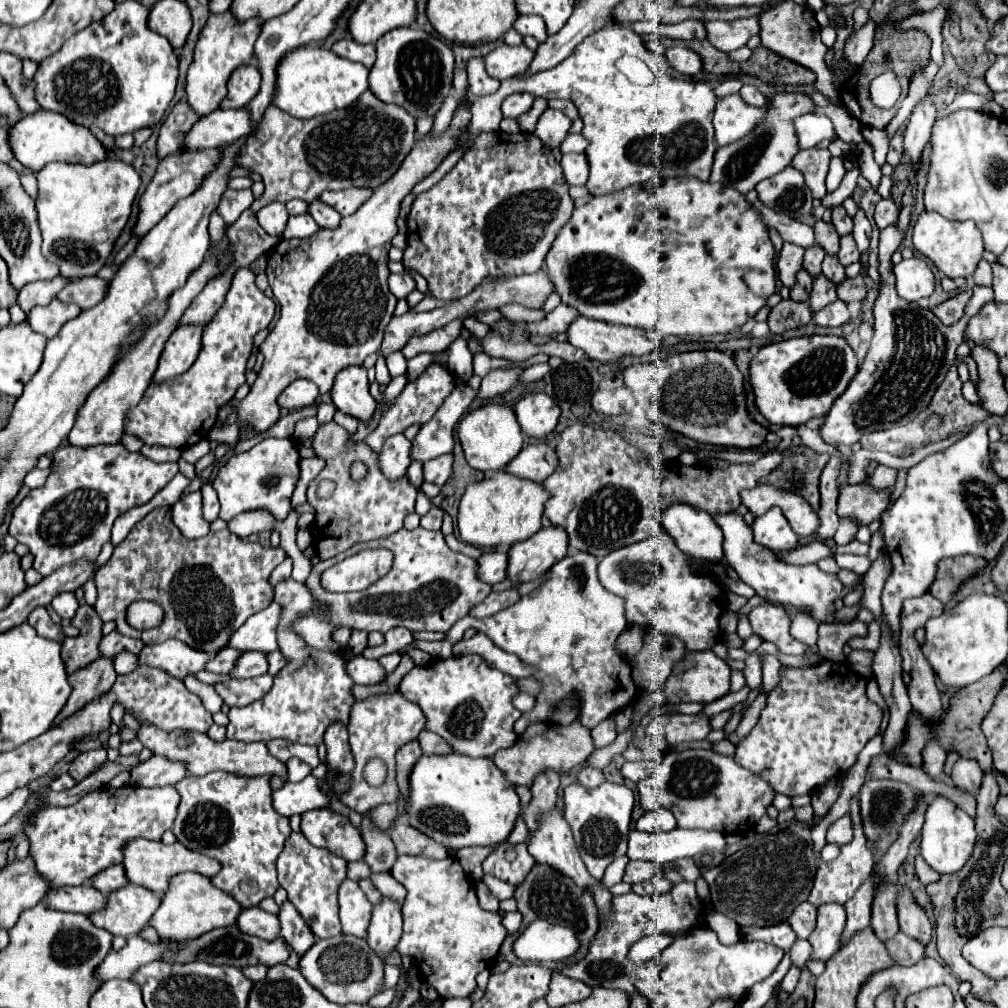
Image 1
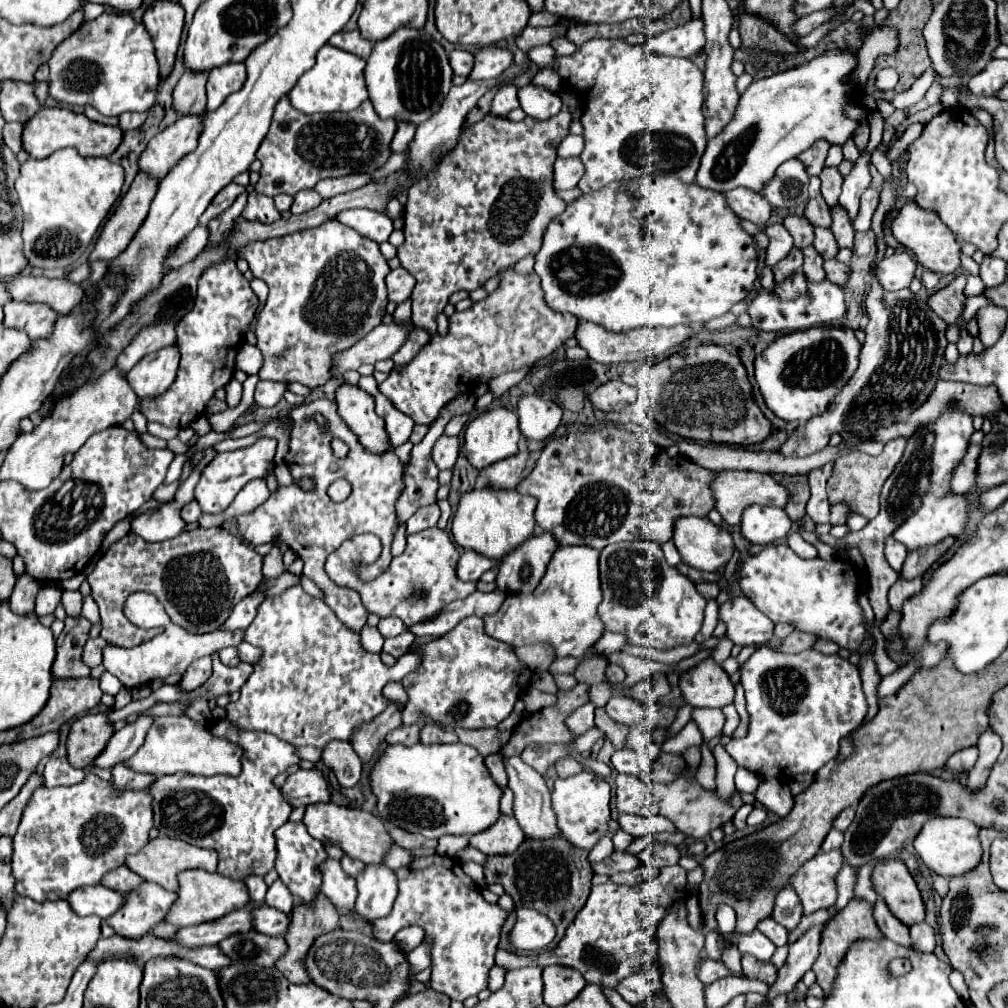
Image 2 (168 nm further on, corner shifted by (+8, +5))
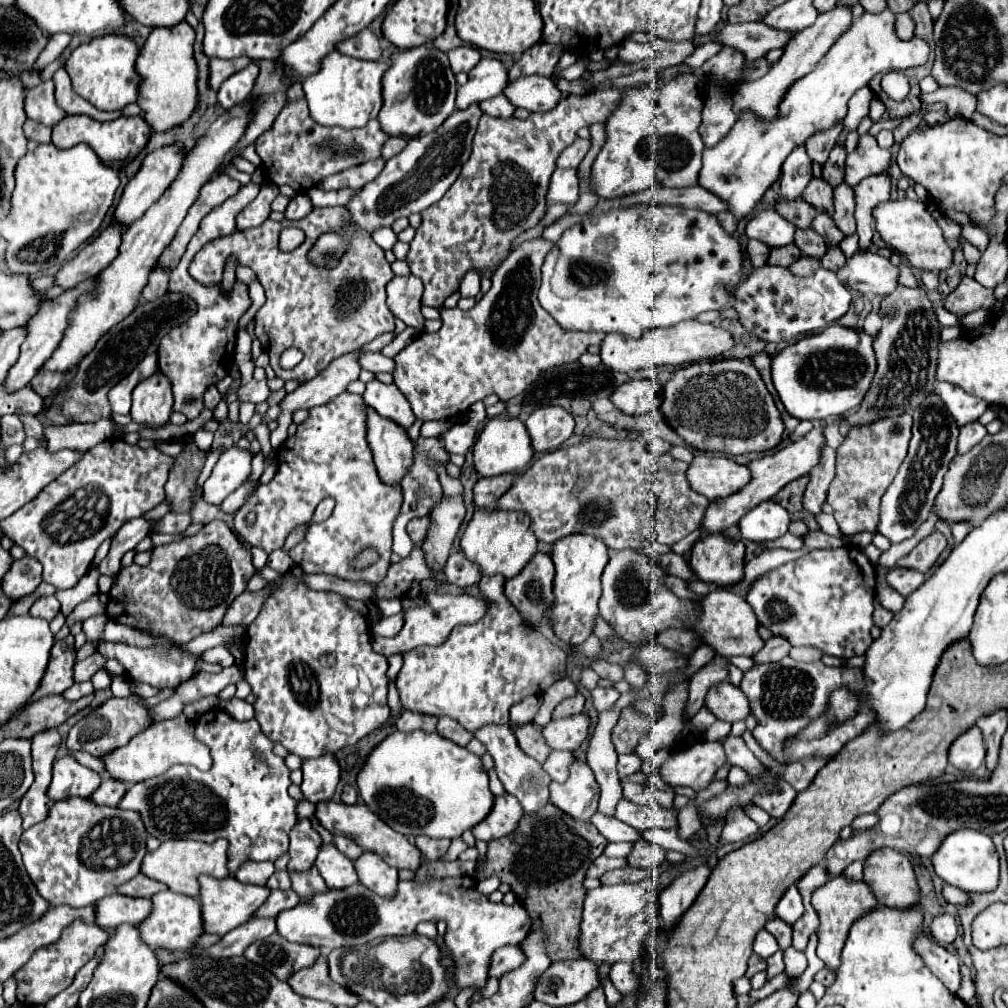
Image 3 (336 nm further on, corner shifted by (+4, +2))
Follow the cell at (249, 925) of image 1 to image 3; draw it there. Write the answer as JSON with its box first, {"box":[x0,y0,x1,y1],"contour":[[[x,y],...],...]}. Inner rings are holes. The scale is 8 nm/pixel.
{"box":[276,876,532,990],"contour":[[[468,876],[432,880],[426,884],[400,882],[396,896],[392,898],[376,896],[360,882],[352,884],[352,888],[342,888],[340,892],[326,890],[310,900],[302,900],[290,910],[280,912],[276,916],[276,928],[278,934],[290,942],[330,952],[332,948],[368,944],[376,938],[408,936],[424,920],[446,920],[446,944],[456,960],[454,980],[460,988],[478,986],[478,990],[482,990],[488,980],[492,952],[500,946],[520,944],[532,928],[532,920],[520,902],[514,902],[512,906],[494,904],[476,890],[476,882]]]}

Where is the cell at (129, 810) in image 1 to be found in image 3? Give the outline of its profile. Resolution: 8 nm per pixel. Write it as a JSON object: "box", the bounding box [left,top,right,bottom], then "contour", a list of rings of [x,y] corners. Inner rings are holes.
{"box":[20,798,146,908],"contour":[[[68,798],[54,802],[48,818],[22,834],[20,852],[40,896],[52,906],[68,904],[80,908],[116,894],[120,884],[140,874],[146,836],[136,812],[104,808],[84,798]]]}

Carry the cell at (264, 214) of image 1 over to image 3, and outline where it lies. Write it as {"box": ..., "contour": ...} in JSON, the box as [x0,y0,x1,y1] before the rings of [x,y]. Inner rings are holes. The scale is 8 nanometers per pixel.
{"box":[236,182,278,230],"contour":[[[266,182],[260,190],[260,194],[256,196],[256,200],[246,206],[238,216],[236,216],[236,224],[238,224],[238,230],[248,230],[248,228],[254,228],[254,226],[260,226],[268,214],[270,214],[270,202],[272,198],[278,196],[278,186],[272,184],[272,182]]]}

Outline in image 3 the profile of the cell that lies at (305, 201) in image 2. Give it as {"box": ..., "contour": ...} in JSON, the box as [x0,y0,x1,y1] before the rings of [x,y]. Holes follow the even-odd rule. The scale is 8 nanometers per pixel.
{"box":[284,194,312,220],"contour":[[[298,194],[296,198],[292,198],[292,200],[288,202],[288,208],[284,210],[284,216],[286,216],[288,220],[300,220],[300,218],[304,218],[310,210],[312,210],[312,202],[310,202],[304,194]]]}

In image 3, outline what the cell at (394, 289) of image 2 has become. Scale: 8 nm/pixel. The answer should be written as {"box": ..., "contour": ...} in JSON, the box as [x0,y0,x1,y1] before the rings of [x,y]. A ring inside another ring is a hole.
{"box":[388,276,424,330],"contour":[[[394,276],[388,286],[388,308],[396,318],[400,318],[406,326],[424,330],[424,316],[420,314],[420,298],[424,292],[422,282],[416,276]]]}

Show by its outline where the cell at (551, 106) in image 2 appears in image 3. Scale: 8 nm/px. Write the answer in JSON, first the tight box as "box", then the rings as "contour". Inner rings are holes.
{"box":[504,74,562,112],"contour":[[[532,74],[508,82],[508,86],[504,88],[504,96],[516,108],[526,108],[530,112],[548,112],[560,102],[562,92],[550,78]]]}

